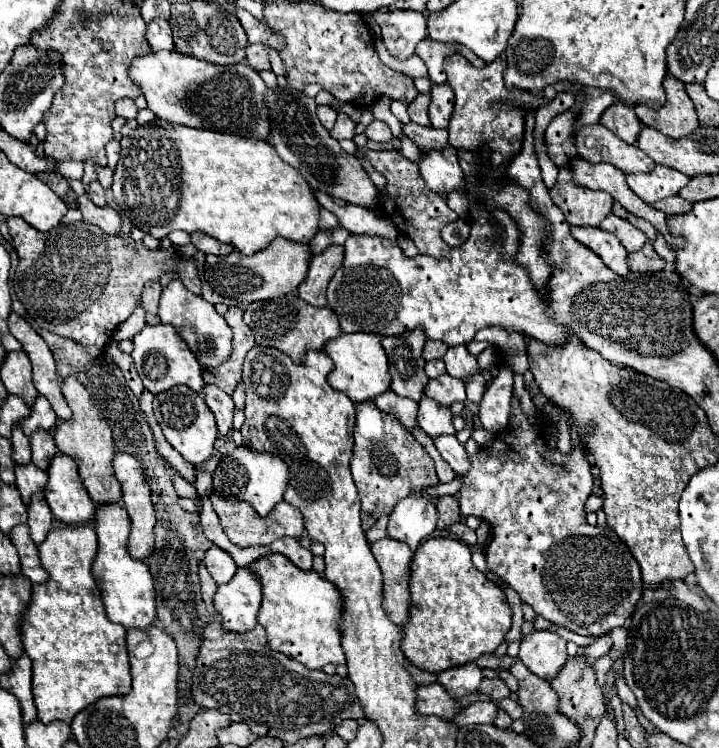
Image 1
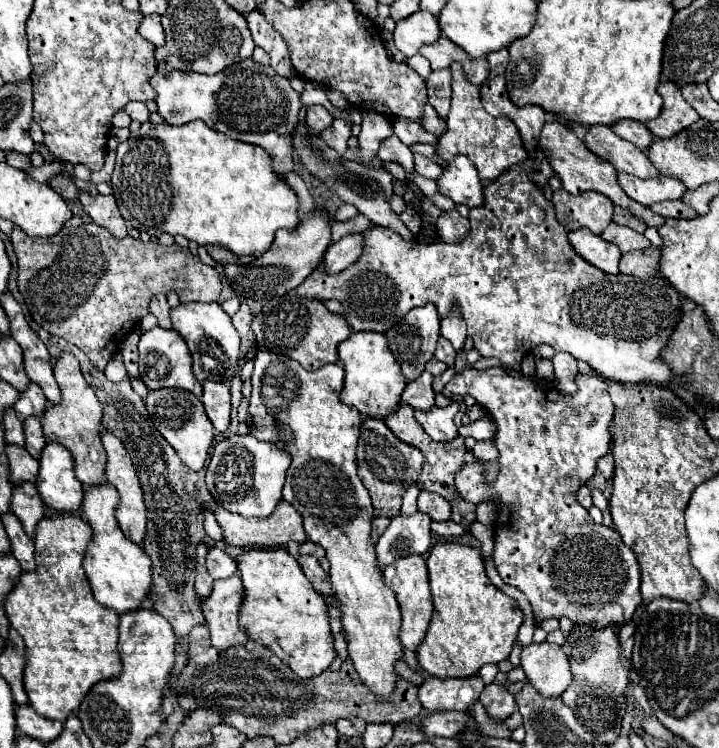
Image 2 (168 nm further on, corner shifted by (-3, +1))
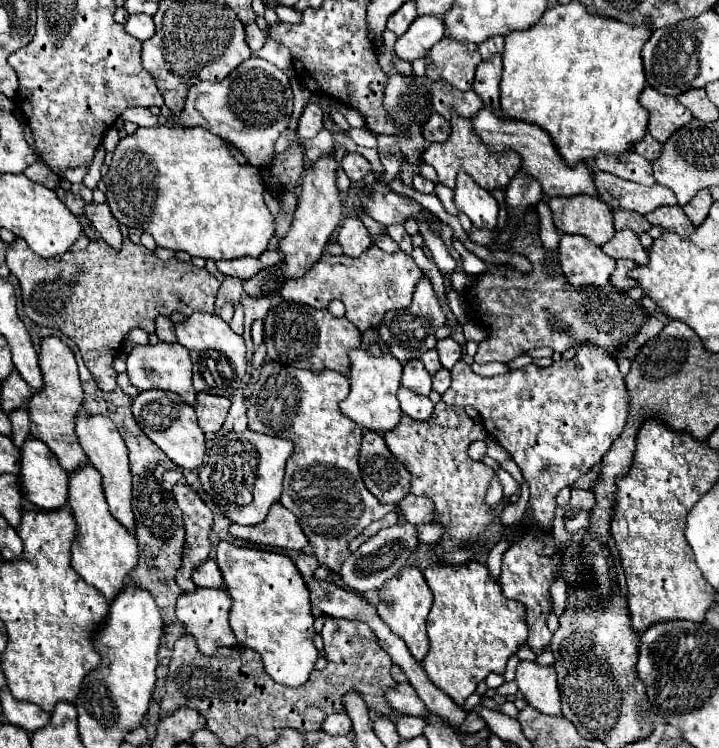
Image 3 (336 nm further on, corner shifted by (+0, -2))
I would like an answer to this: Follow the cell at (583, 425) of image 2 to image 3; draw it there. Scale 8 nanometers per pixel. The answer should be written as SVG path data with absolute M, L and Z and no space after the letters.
M595 345L577 347L571 361L557 361L543 369L525 365L493 377L481 377L465 361L457 361L451 377L451 387L441 395L443 403L475 407L483 427L511 455L531 491L531 525L505 551L499 583L505 597L517 599L527 607L527 645L541 653L552 639L546 619L551 613L549 589L555 579L563 579L573 589L597 585L603 597L609 597L619 585L617 559L597 537L589 541L571 539L567 549L559 553L553 541L553 519L555 495L563 487L573 487L581 475L601 463L611 443L621 435L627 417L625 383L613 357L605 357Z

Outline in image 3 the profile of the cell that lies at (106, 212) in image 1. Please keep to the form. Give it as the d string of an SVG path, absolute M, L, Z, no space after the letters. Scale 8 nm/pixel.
M87 203L85 205L85 215L87 219L95 225L95 229L99 231L99 235L113 247L113 249L121 249L121 231L119 231L119 223L113 217L111 209L107 203Z

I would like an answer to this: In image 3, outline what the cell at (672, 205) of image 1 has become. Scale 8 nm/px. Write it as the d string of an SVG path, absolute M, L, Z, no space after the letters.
M673 205L673 207L657 207L655 211L647 213L645 219L653 225L659 225L667 231L673 231L673 233L679 233L681 237L687 237L689 233L695 231L693 223L689 221L689 217L683 213L683 209L679 205Z

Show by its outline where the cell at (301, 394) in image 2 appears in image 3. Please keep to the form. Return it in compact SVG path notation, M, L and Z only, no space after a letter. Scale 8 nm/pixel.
M269 361L261 367L259 379L253 385L253 391L247 399L247 419L249 419L251 431L283 437L295 445L285 469L283 493L279 501L283 507L295 513L305 537L315 549L315 557L319 559L321 565L325 565L333 573L339 573L343 561L349 559L351 539L355 539L373 521L393 511L393 505L381 505L363 485L359 463L357 463L363 429L339 411L339 401L343 401L347 395L349 395L349 381L345 375L337 371L325 369L321 373L315 373L309 369L295 369L289 365Z

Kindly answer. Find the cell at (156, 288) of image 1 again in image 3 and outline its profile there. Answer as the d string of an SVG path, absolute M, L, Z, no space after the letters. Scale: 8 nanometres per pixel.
M157 317L157 331L155 333L157 333L159 341L167 341L167 343L177 341L175 327L173 327L173 321L169 317Z

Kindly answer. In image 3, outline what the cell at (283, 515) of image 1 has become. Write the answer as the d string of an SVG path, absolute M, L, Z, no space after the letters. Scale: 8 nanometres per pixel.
M275 503L269 509L267 519L259 525L243 527L243 525L231 523L229 535L249 543L295 549L295 551L301 551L307 545L307 537L303 535L297 517L289 509L285 509L281 503Z

